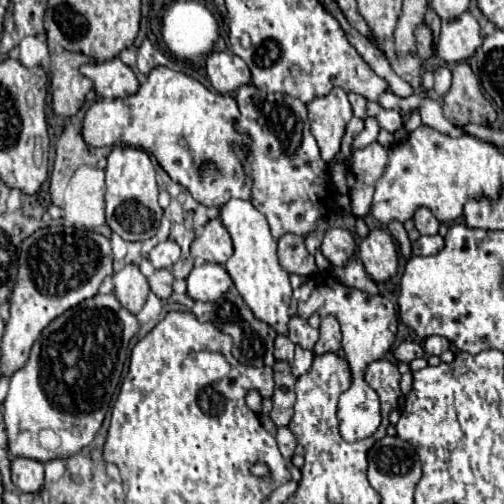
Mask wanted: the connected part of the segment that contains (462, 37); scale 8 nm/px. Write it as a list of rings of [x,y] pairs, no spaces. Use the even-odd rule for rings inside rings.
[[[465,12],[455,20],[443,22],[435,54],[445,62],[461,62],[471,58],[481,42],[483,38],[479,32],[479,22]]]

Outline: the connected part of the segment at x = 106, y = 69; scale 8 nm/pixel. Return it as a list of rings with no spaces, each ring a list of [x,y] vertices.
[[[113,58],[103,64],[85,64],[79,68],[79,72],[93,80],[95,92],[101,98],[131,96],[139,88],[139,80],[135,72],[119,58]]]

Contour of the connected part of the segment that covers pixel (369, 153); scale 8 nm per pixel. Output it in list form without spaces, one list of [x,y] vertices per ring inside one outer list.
[[[373,142],[353,154],[347,170],[347,186],[355,216],[365,216],[369,212],[377,180],[383,176],[387,162],[387,150],[379,142]]]

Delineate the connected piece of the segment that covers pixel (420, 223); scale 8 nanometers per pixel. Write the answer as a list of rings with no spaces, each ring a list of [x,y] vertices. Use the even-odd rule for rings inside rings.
[[[417,208],[413,222],[421,234],[437,234],[437,230],[439,230],[439,220],[427,208]]]

